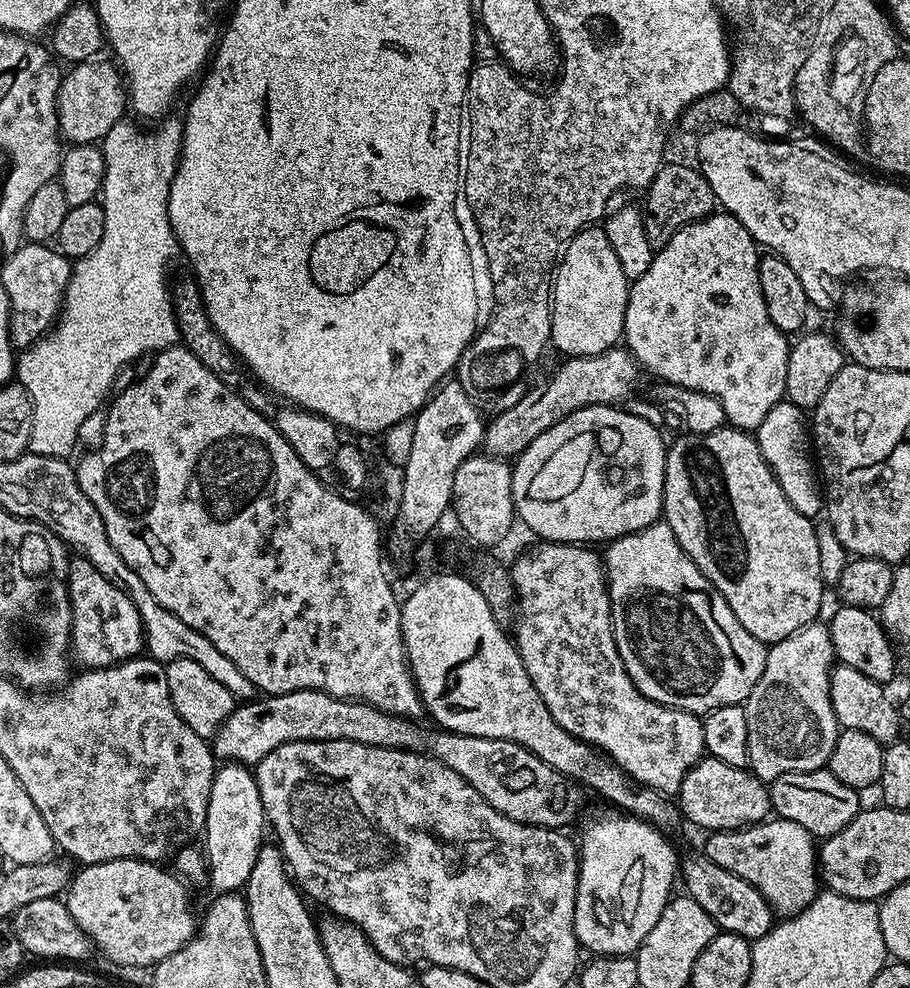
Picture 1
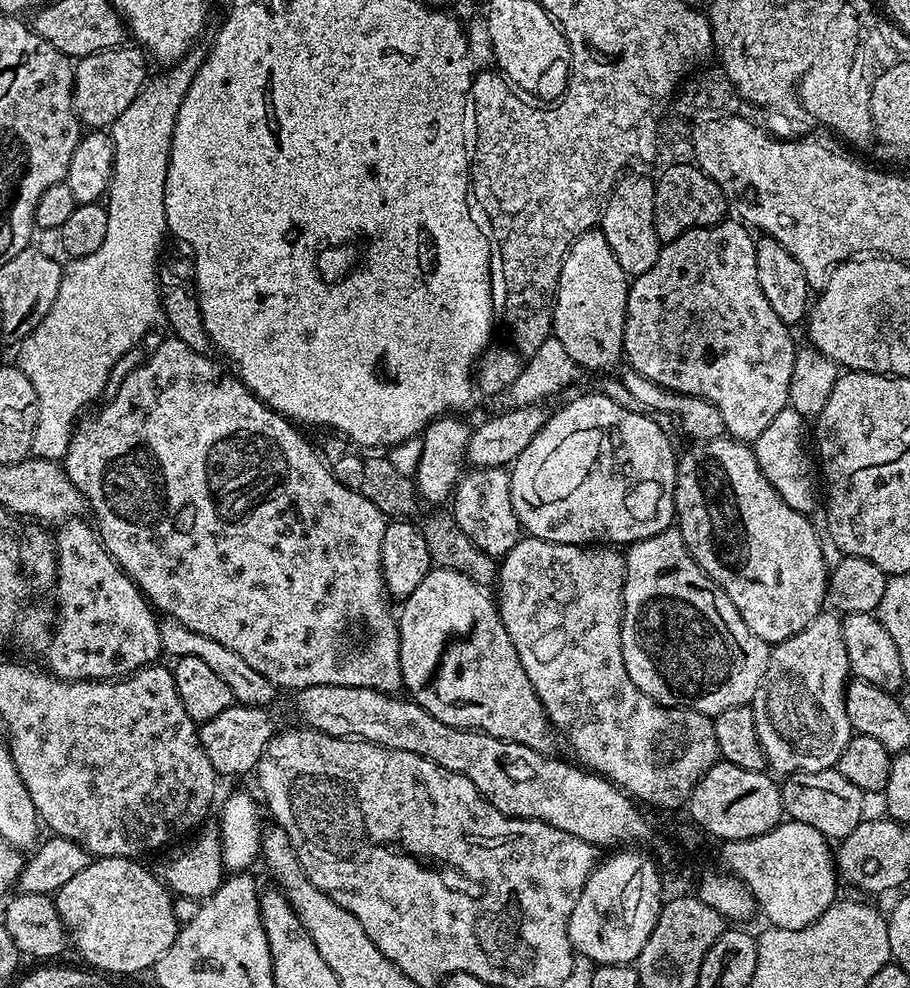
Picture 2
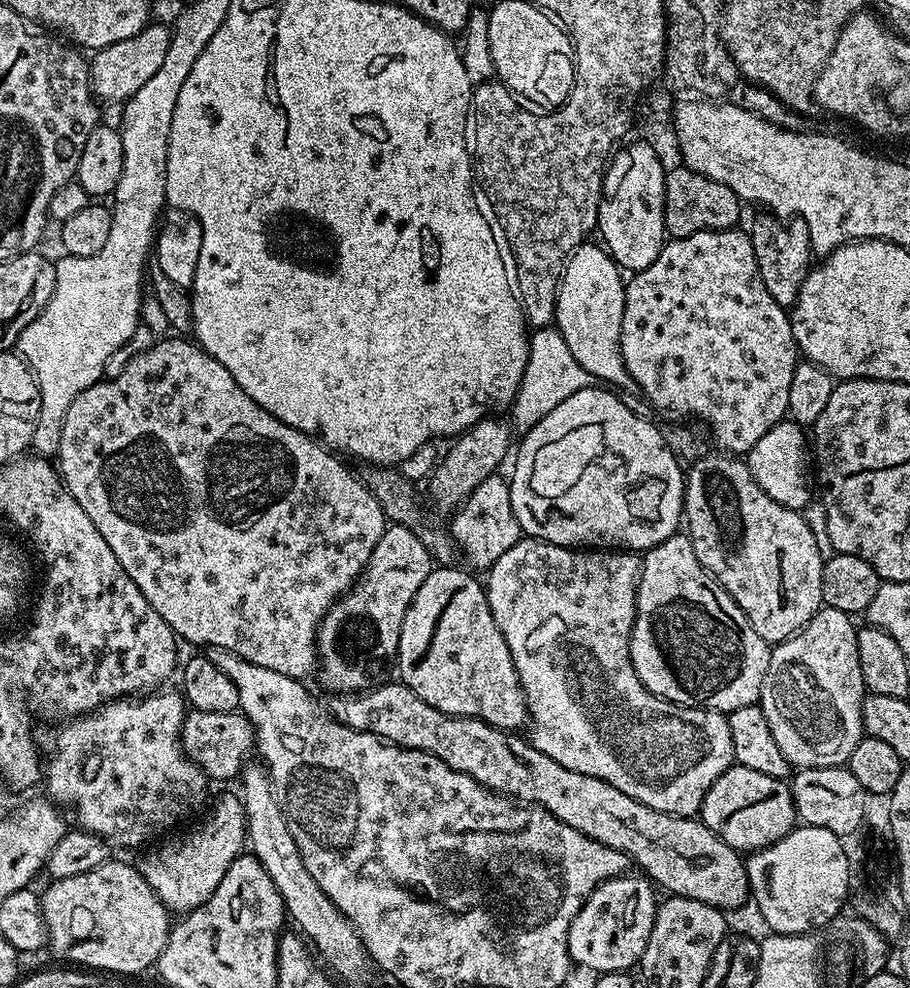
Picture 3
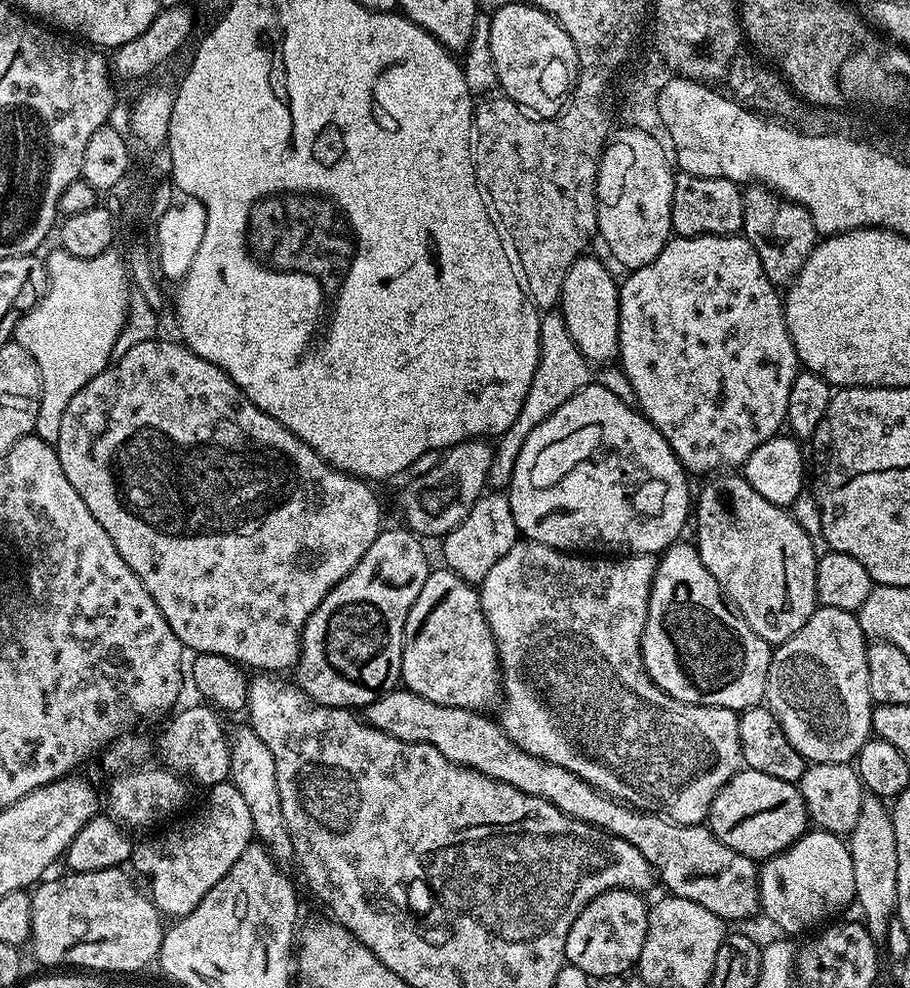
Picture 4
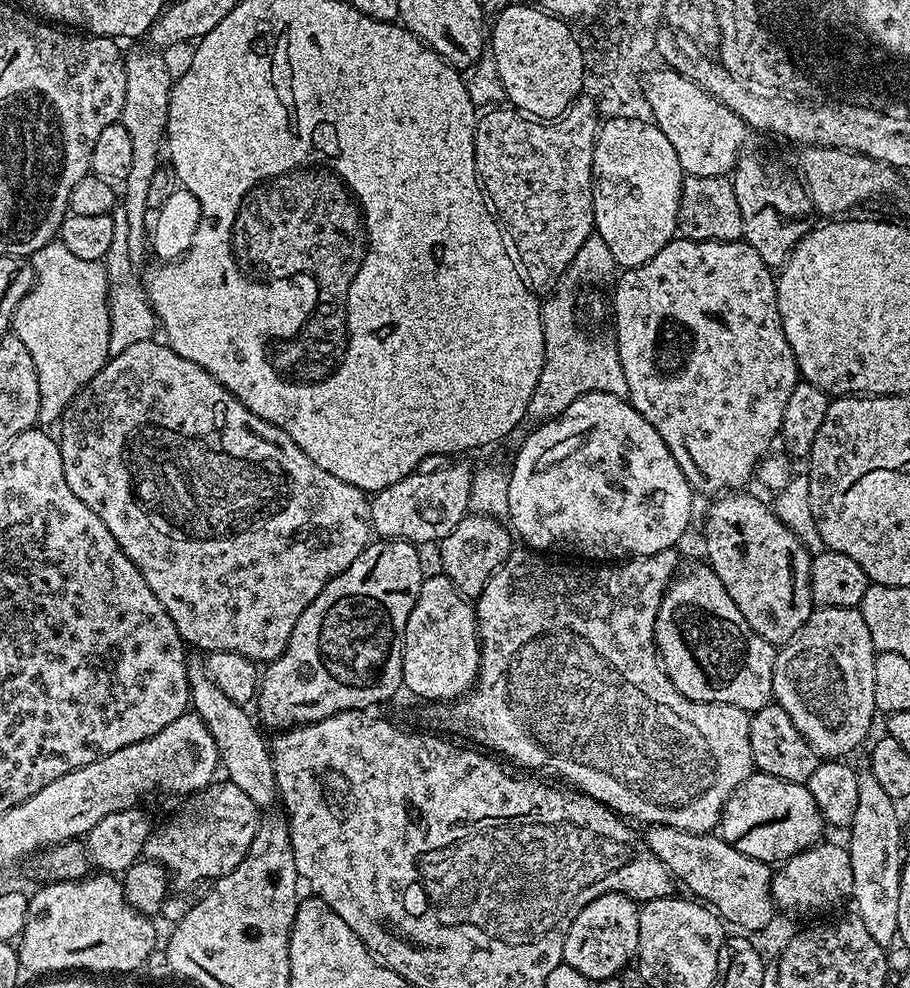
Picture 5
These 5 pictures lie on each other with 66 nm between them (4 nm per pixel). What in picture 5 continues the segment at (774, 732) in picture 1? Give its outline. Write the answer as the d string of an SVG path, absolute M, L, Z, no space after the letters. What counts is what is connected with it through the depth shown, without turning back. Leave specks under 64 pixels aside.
M816 608L808 621L776 653L774 686L775 703L790 714L798 730L821 758L848 758L863 742L872 728L872 716L877 715L874 702L874 662L878 653L866 630L866 618L859 608Z

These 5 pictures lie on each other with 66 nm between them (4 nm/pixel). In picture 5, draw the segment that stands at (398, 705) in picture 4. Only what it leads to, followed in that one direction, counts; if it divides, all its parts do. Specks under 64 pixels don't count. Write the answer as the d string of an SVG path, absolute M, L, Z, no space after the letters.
M661 824L647 829L646 839L650 850L662 858L666 870L670 870L673 881L685 884L697 901L711 906L721 921L733 924L733 929L745 933L760 932L772 920L777 911L772 898L773 869L760 860L734 850L718 834L687 832Z

